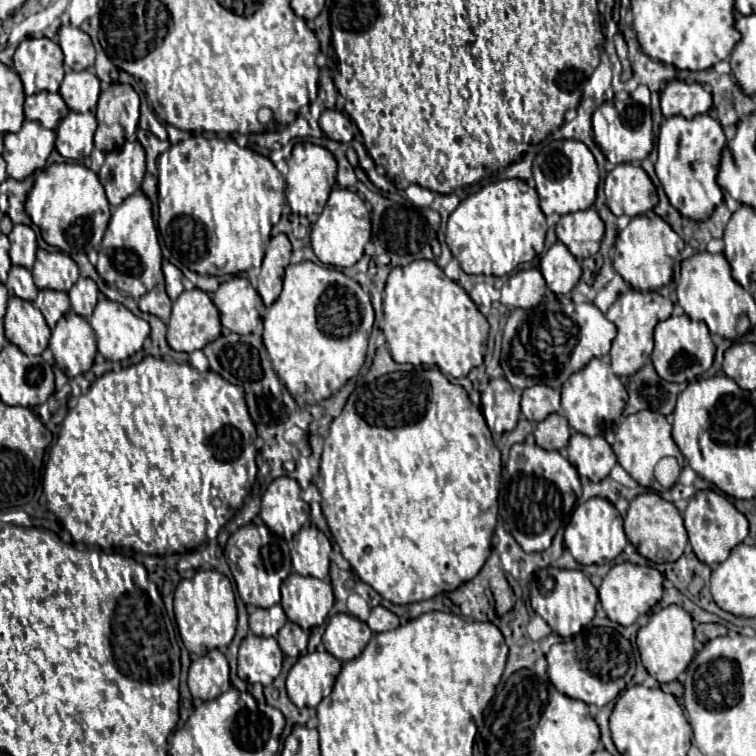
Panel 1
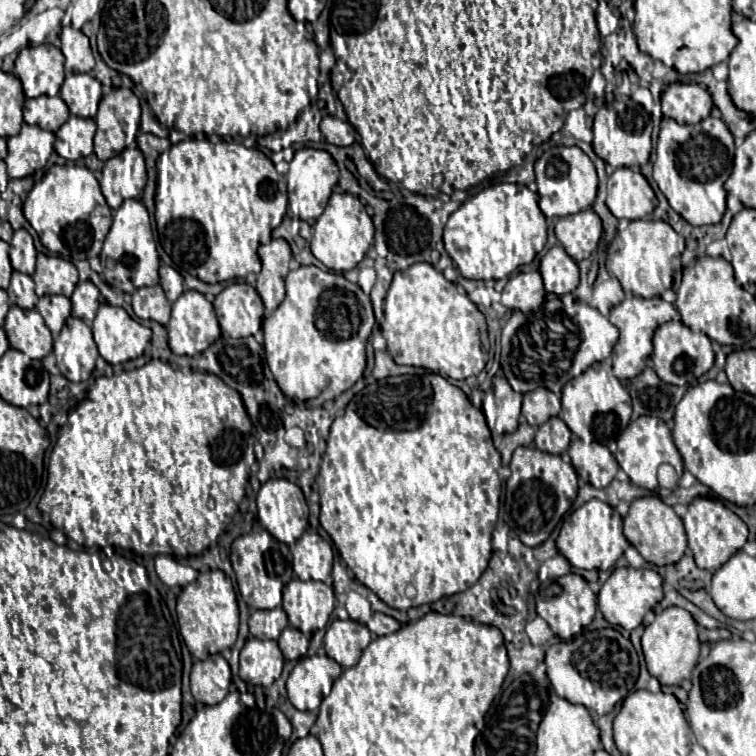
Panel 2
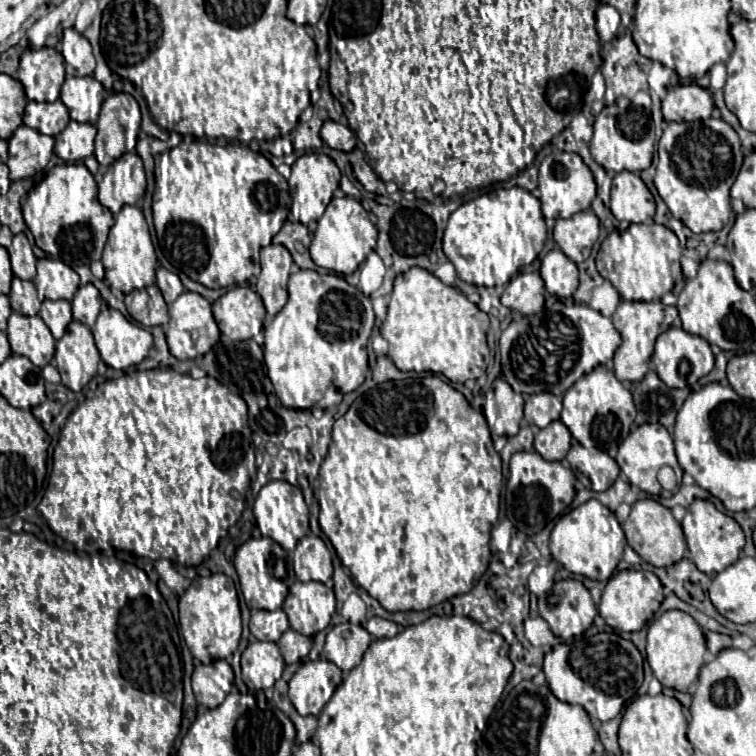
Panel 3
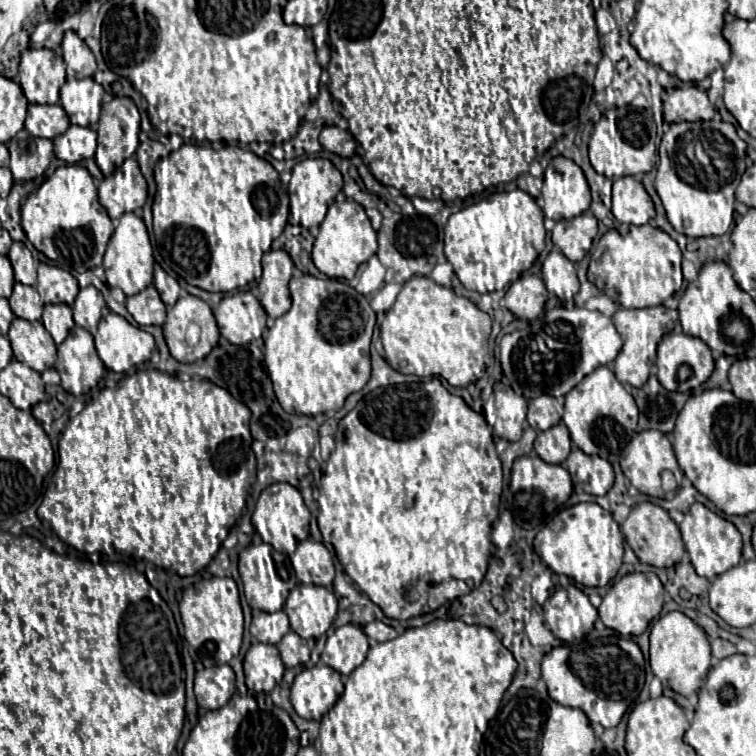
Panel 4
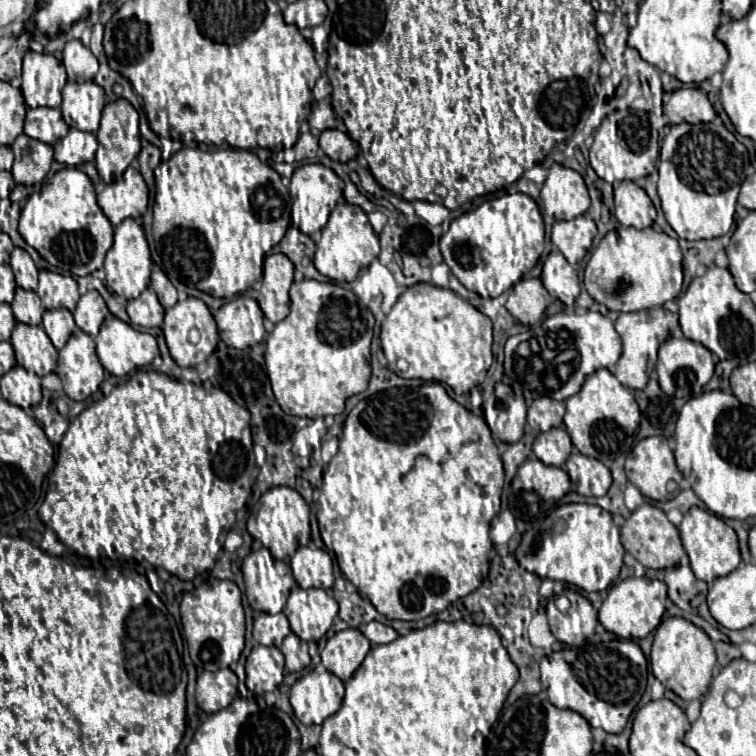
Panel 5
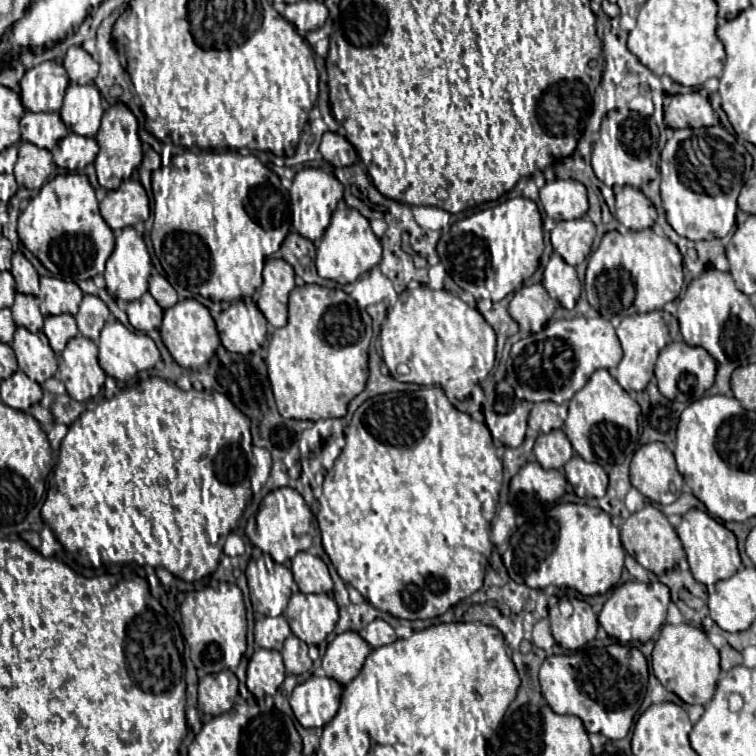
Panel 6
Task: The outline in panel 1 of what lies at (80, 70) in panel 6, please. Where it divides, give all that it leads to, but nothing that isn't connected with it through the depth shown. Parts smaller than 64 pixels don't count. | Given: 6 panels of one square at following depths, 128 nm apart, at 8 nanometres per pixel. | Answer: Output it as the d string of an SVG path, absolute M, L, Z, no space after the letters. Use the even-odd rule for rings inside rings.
M62 24L58 36L60 36L60 48L66 56L64 64L70 70L80 72L80 70L94 66L94 46L86 32L70 24Z

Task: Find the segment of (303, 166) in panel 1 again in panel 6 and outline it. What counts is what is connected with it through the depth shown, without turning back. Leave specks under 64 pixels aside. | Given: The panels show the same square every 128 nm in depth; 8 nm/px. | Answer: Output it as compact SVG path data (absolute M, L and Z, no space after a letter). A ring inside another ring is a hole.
M304 168L294 176L289 194L292 229L312 242L320 240L326 226L330 224L330 216L336 210L336 204L342 200L342 184L336 180L336 176L320 168Z

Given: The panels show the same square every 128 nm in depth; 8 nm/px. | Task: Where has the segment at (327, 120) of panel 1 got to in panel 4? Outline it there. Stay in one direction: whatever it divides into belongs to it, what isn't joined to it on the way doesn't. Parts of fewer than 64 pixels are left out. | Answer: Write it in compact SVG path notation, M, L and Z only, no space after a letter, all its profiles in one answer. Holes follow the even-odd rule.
M326 126L326 128L322 128L322 132L320 132L320 144L322 144L324 150L334 152L340 158L352 158L354 152L356 152L356 140L354 140L354 136L348 130L340 130L338 126Z

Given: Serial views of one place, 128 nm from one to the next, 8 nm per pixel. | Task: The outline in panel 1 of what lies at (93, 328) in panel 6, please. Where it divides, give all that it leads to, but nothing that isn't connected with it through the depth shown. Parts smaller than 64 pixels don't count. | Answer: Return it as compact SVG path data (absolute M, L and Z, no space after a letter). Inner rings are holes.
M80 278L68 292L72 310L82 318L90 318L98 302L98 286L90 278Z

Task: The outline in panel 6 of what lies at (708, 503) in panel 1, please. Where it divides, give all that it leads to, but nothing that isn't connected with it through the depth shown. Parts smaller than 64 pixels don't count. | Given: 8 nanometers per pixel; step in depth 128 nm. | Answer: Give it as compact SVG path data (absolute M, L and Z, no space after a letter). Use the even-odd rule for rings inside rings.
M692 508L688 514L682 516L682 524L676 528L676 532L684 544L690 572L696 582L714 586L718 580L732 576L740 568L742 562L740 562L740 554L738 554L738 546L736 546L736 536L730 530L726 530L722 522L714 520L706 512Z

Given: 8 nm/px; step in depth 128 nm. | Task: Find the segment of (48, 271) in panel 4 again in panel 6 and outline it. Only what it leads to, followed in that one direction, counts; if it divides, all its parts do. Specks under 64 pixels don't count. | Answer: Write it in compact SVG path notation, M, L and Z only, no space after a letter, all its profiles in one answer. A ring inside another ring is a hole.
M40 278L42 304L48 314L72 314L76 316L80 300L84 298L82 290L74 282L64 282L60 278Z

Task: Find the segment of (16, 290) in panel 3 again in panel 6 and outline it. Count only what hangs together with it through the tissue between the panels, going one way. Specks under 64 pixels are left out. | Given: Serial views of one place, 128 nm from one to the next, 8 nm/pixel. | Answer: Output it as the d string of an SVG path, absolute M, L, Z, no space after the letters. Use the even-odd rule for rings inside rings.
M16 294L16 302L10 308L14 314L16 326L22 326L30 332L42 330L44 316L40 314L40 300L36 296L26 296L26 294Z

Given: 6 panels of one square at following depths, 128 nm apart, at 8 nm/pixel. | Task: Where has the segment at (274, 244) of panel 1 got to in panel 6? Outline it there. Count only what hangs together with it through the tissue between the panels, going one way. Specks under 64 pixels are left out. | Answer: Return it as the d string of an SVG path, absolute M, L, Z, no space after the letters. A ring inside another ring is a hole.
M278 258L266 260L258 308L274 328L282 328L288 322L288 294L294 286L294 270L288 262Z

